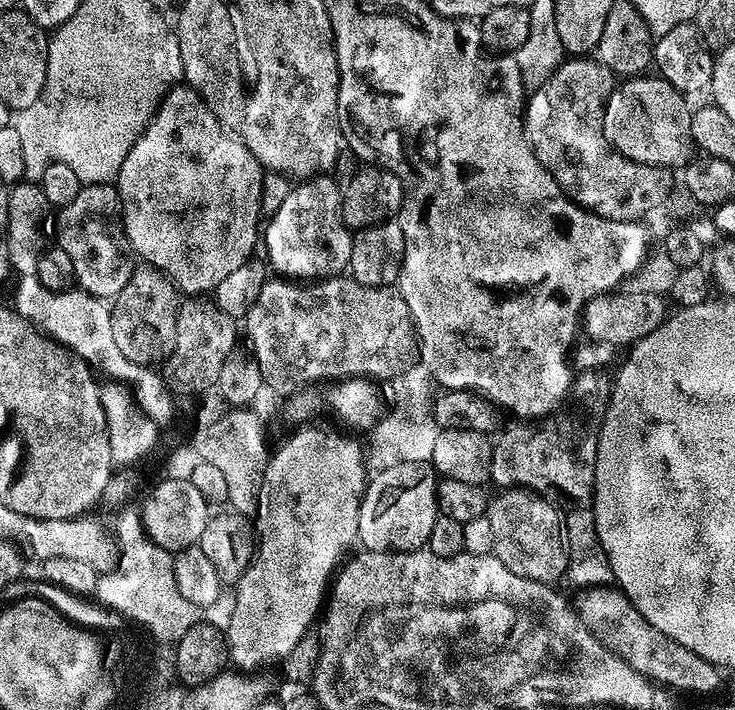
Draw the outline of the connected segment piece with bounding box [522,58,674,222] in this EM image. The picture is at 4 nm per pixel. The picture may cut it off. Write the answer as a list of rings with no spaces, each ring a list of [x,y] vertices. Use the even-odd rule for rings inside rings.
[[[566,58],[546,78],[541,88],[527,97],[523,109],[524,137],[534,150],[538,162],[546,166],[546,170],[560,184],[561,190],[581,208],[588,209],[596,216],[607,220],[643,221],[649,209],[662,202],[674,187],[673,173],[667,168],[639,164],[628,160],[620,152],[615,152],[604,136],[604,104],[608,95],[616,87],[618,78],[604,64],[595,58]]]

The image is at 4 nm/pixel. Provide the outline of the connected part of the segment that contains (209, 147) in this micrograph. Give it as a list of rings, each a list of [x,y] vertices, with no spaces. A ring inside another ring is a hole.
[[[183,82],[173,86],[130,154],[126,154],[126,162],[122,162],[122,170],[114,181],[120,190],[122,232],[131,251],[140,255],[143,263],[164,273],[181,293],[192,298],[215,293],[218,282],[253,259],[256,244],[258,248],[264,173],[254,154],[246,150],[235,132],[218,122],[194,89]]]

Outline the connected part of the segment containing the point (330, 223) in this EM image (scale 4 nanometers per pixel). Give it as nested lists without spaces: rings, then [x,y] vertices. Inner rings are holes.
[[[321,174],[297,183],[290,198],[267,221],[262,244],[268,247],[267,263],[273,273],[284,278],[311,282],[317,278],[339,276],[350,262],[353,233],[344,225],[340,209],[340,190],[331,175]]]

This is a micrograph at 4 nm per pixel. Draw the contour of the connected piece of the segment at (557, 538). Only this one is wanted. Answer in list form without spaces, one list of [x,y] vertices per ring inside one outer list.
[[[504,490],[499,494],[493,495],[488,505],[487,515],[490,518],[490,526],[494,529],[494,550],[492,555],[498,558],[498,562],[502,562],[502,566],[506,566],[506,570],[514,570],[514,574],[519,574],[522,578],[530,578],[534,582],[542,582],[553,586],[559,585],[559,580],[563,581],[568,574],[568,547],[564,544],[564,525],[562,523],[562,512],[557,505],[551,500],[545,500],[543,496],[538,496],[534,492],[527,490]]]

